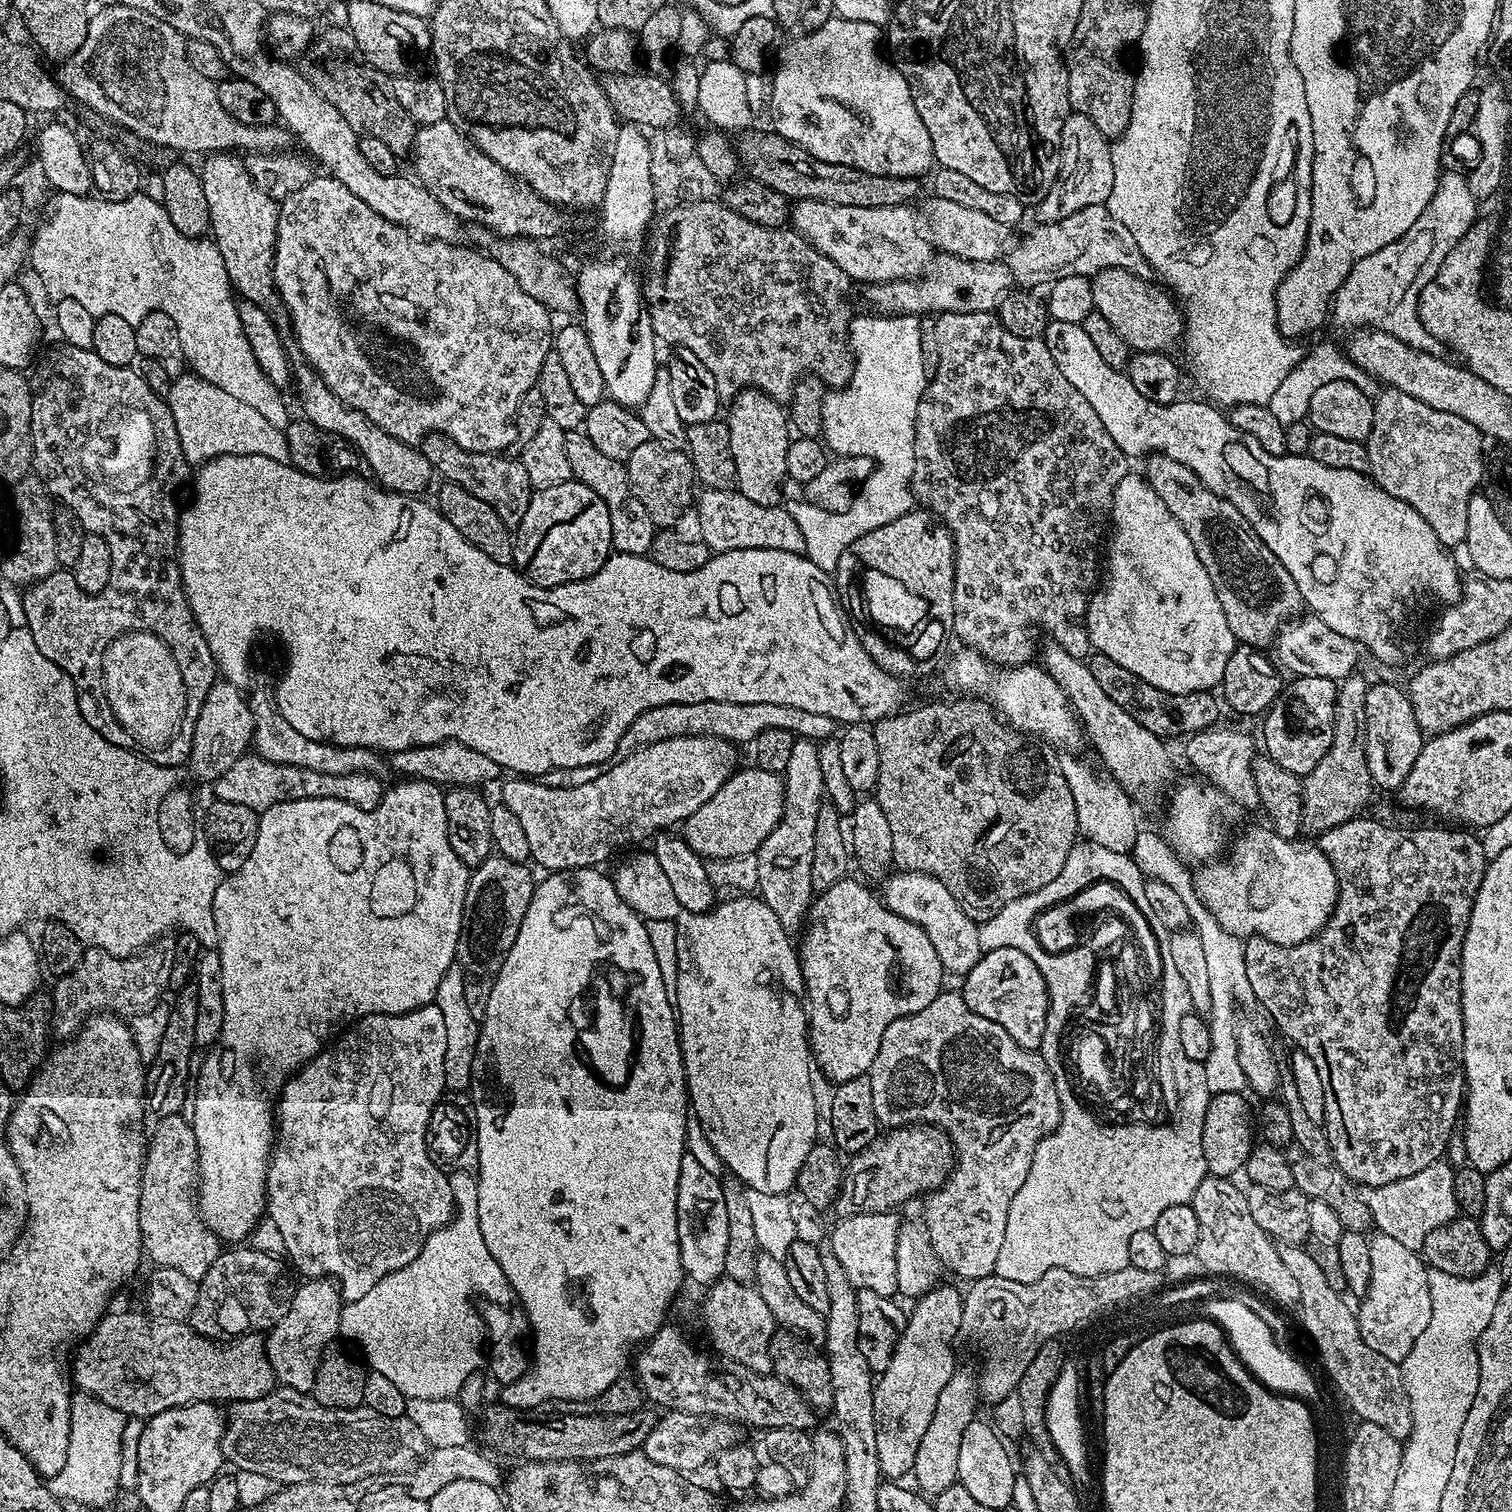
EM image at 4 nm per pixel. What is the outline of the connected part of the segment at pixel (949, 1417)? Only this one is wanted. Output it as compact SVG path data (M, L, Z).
M957 1367L945 1389L938 1395L936 1413L922 1437L910 1471L912 1476L916 1475L915 1487L921 1493L935 1498L942 1490L957 1483L958 1446L962 1446L962 1434L966 1434L966 1426L970 1426L977 1415L976 1402L978 1403L977 1377L970 1369Z

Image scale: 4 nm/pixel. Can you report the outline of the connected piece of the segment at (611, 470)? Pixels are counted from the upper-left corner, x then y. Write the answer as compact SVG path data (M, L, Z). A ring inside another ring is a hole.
M565 431L566 458L570 462L570 470L574 479L590 486L602 502L606 502L606 510L610 510L610 534L612 547L622 554L648 556L652 551L652 543L658 531L657 524L652 521L650 514L646 514L646 506L634 498L634 490L630 490L628 481L628 466L623 460L615 460L607 454L602 454L594 442L585 436L583 431Z

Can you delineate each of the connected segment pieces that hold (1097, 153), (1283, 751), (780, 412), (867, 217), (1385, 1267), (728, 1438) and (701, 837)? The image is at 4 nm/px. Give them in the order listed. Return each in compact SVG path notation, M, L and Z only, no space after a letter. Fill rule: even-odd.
M1069 111L1060 135L1060 176L1062 179L1056 187L1051 188L1046 198L1041 200L1035 209L1036 220L1041 224L1058 222L1062 218L1070 218L1070 214L1078 214L1078 210L1086 210L1086 206L1107 205L1110 190L1114 190L1114 162L1112 161L1112 144L1109 137L1094 126L1094 122L1086 114Z
M1298 676L1281 687L1280 695L1263 713L1264 748L1267 759L1272 760L1282 770L1301 778L1310 774L1318 762L1330 750L1330 742L1334 738L1334 722L1336 721L1336 689L1337 681L1330 678L1314 678Z
M745 388L731 401L726 423L730 430L730 454L734 458L736 488L758 506L777 507L780 491L786 485L786 450L790 443L789 413L785 405L759 392Z
M797 200L790 208L790 224L806 237L830 262L834 262L849 281L862 280L864 284L884 283L890 280L910 280L924 275L934 259L934 249L927 235L916 225L911 207L871 208L870 206L838 206L817 200Z
M1379 1234L1371 1237L1372 1242L1372 1281L1367 1294L1359 1301L1355 1309L1356 1321L1360 1327L1360 1336L1370 1346L1370 1350L1378 1350L1382 1358L1390 1358L1402 1362L1410 1350L1414 1350L1414 1342L1426 1330L1426 1322L1430 1322L1430 1286L1428 1285L1429 1267L1424 1263L1421 1253L1414 1250L1406 1250L1406 1246L1389 1236Z
M669 1411L657 1419L654 1430L646 1438L642 1451L651 1462L670 1466L674 1471L695 1474L704 1463L711 1461L723 1448L741 1443L741 1429L731 1420L693 1418L684 1412Z
M747 766L741 770L733 771L732 775L710 798L710 802L702 802L690 818L686 818L682 825L684 840L705 861L709 860L737 860L743 856L753 855L760 849L762 842L770 835L770 830L778 826L784 809L784 777L779 772L767 772L755 766Z

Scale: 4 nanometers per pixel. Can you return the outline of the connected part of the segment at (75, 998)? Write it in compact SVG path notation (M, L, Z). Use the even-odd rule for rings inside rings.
M165 934L159 940L152 941L151 945L143 952L129 956L112 956L101 948L89 947L79 966L67 976L59 977L55 981L56 989L52 992L52 1008L56 1011L56 1032L60 1038L68 1038L73 1035L93 1014L115 1014L121 1018L131 1018L138 1012L145 1012L147 1008L153 1007L156 1000L163 992L169 991L170 966L174 958L175 939Z

